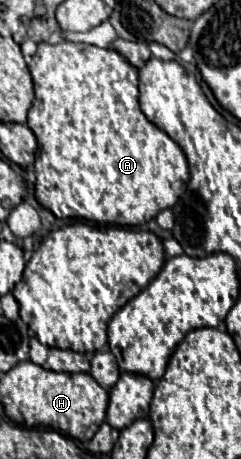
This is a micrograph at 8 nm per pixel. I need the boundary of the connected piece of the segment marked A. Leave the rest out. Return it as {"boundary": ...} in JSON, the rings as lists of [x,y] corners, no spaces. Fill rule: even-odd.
{"boundary":[[[42,42],[38,44],[38,52],[34,54],[30,62],[30,74],[34,80],[34,90],[36,90],[36,100],[28,112],[28,126],[34,132],[38,142],[36,151],[34,170],[36,173],[36,200],[45,209],[54,212],[58,219],[79,218],[87,222],[116,226],[140,226],[146,224],[148,220],[156,218],[158,212],[174,206],[180,198],[180,194],[186,190],[186,184],[190,180],[188,174],[188,162],[182,152],[182,148],[160,128],[156,128],[140,110],[138,106],[138,72],[126,62],[124,56],[120,56],[116,50],[110,48],[98,48],[90,44],[76,44],[76,42],[60,42],[60,44],[48,44]]]}

